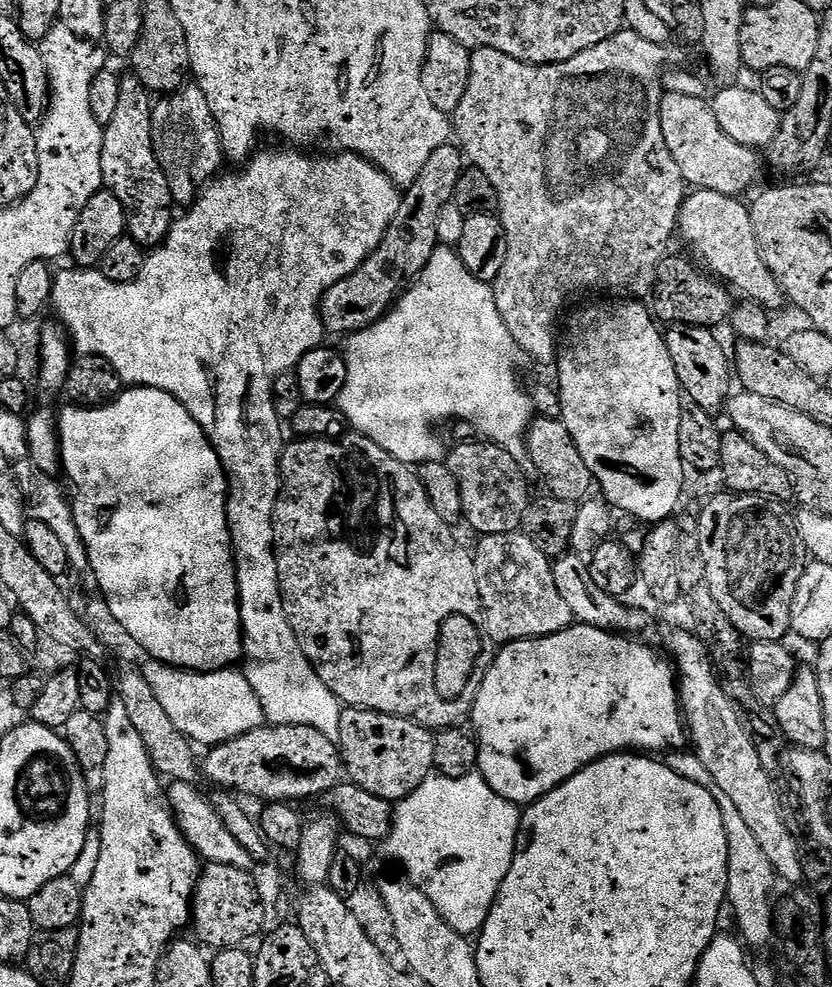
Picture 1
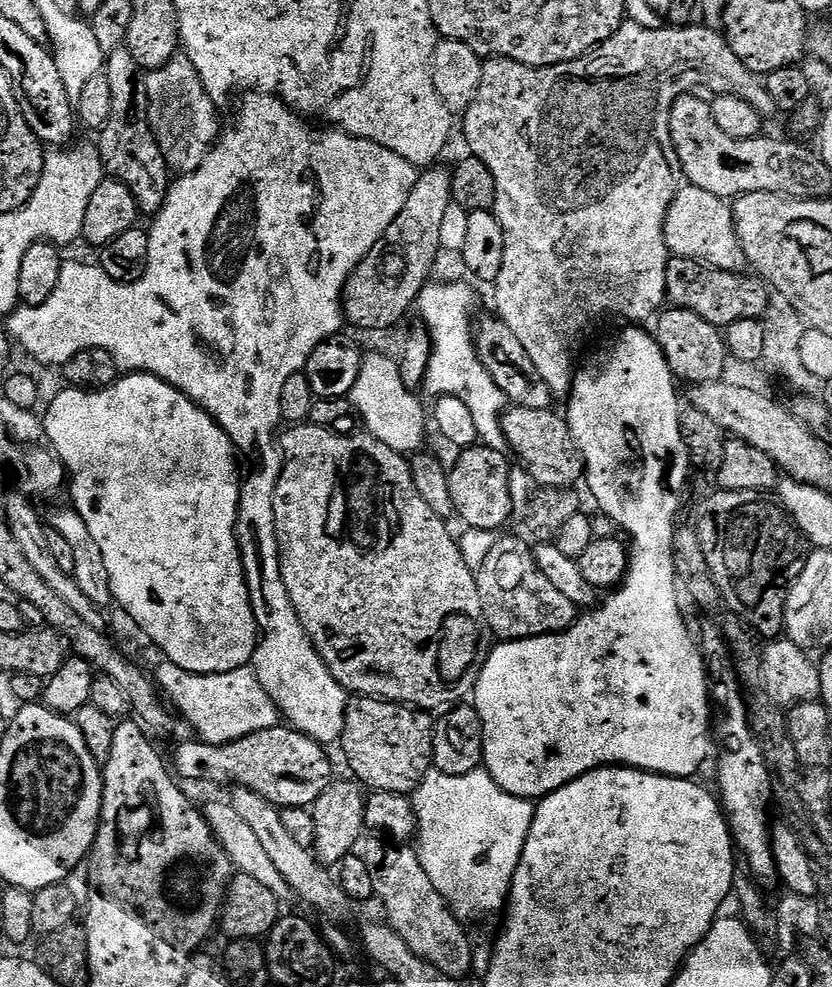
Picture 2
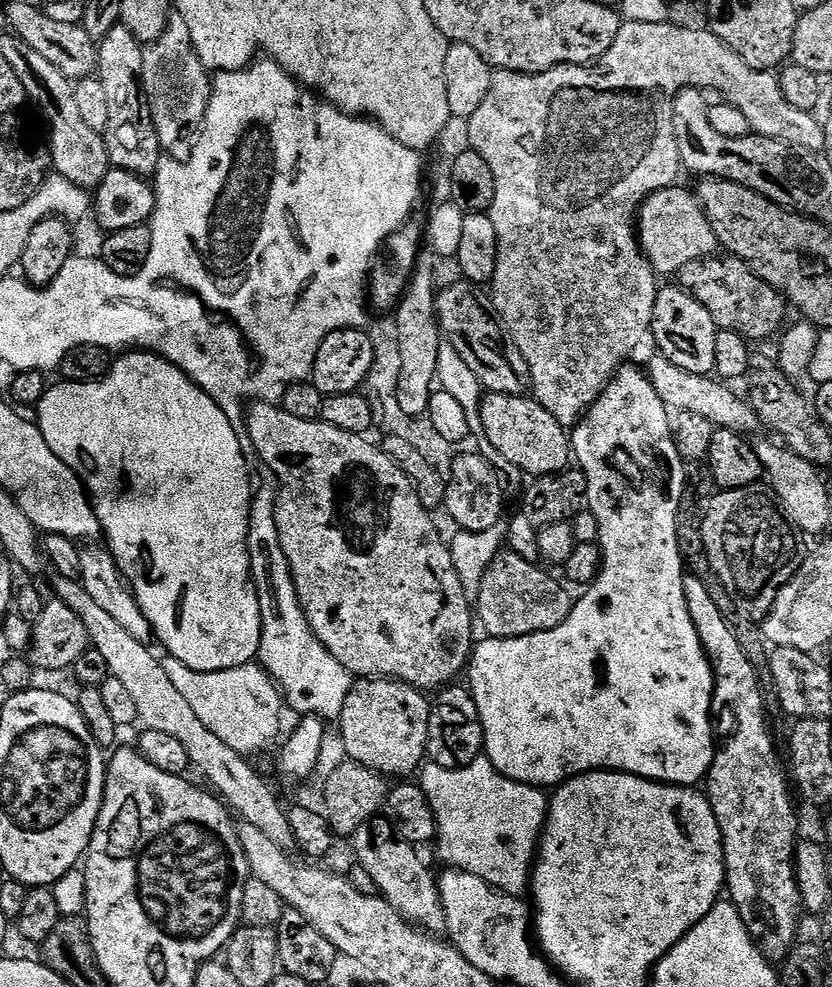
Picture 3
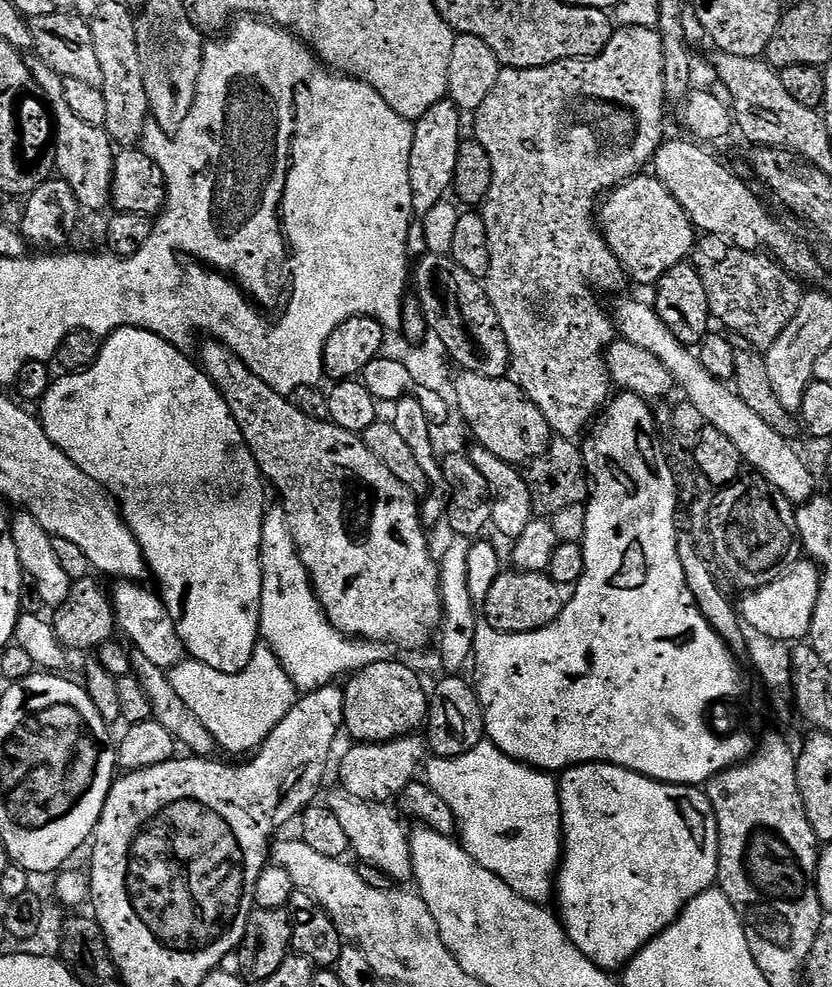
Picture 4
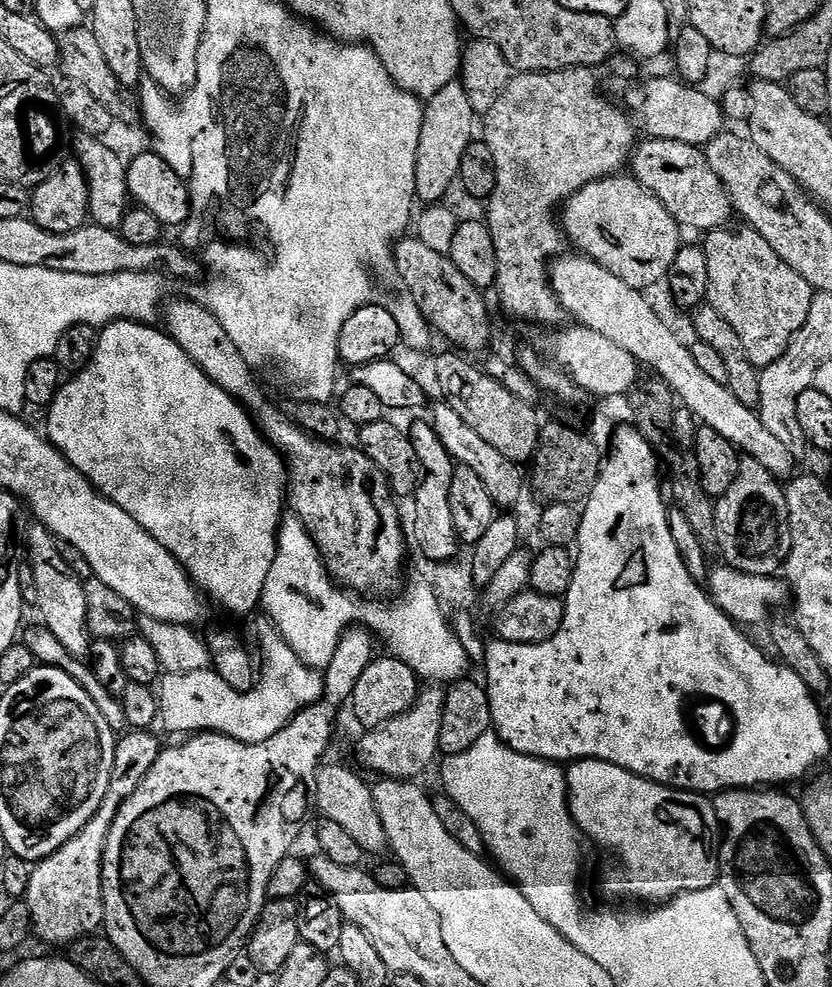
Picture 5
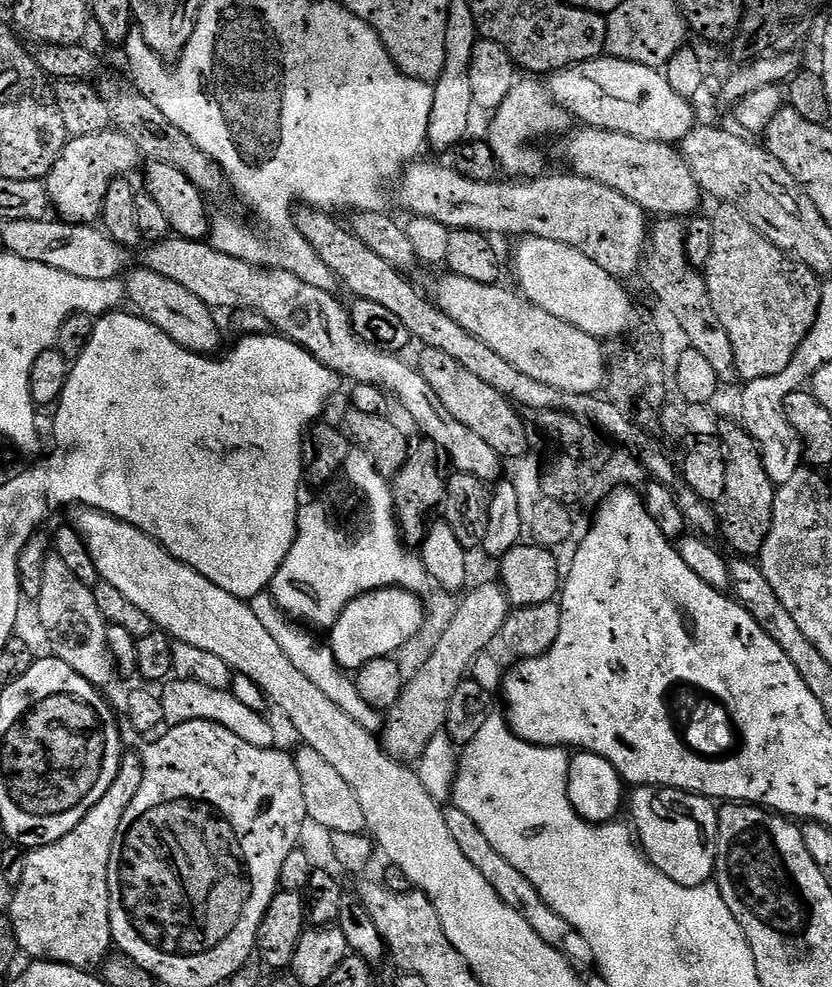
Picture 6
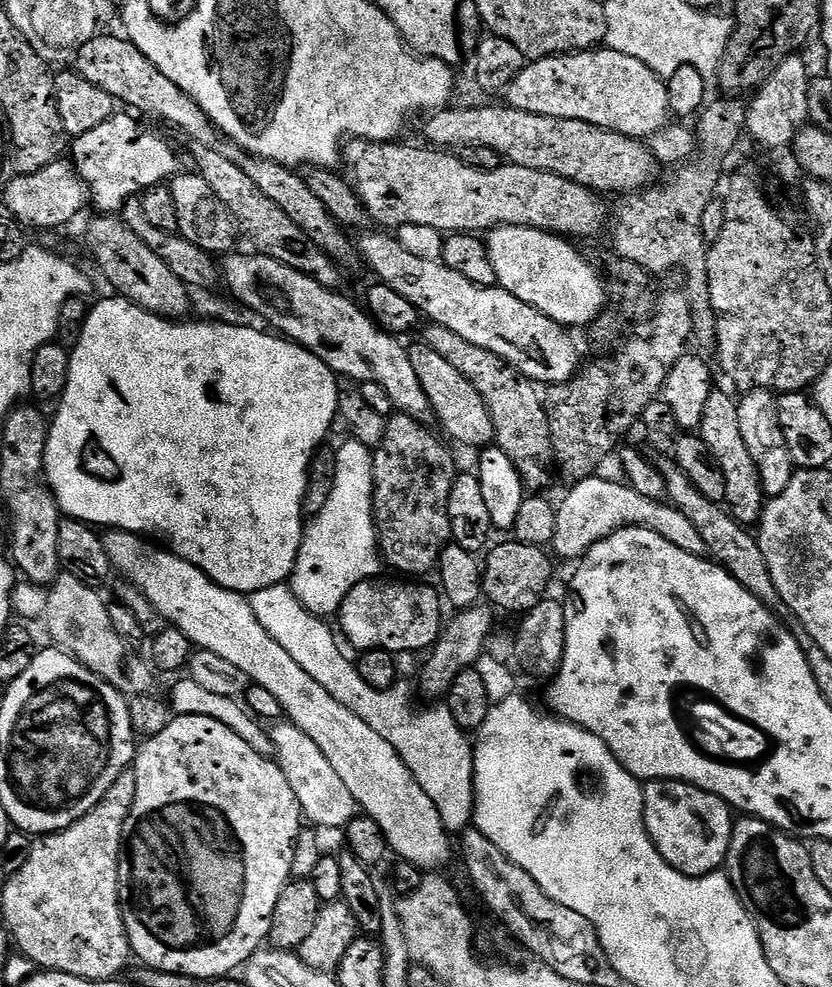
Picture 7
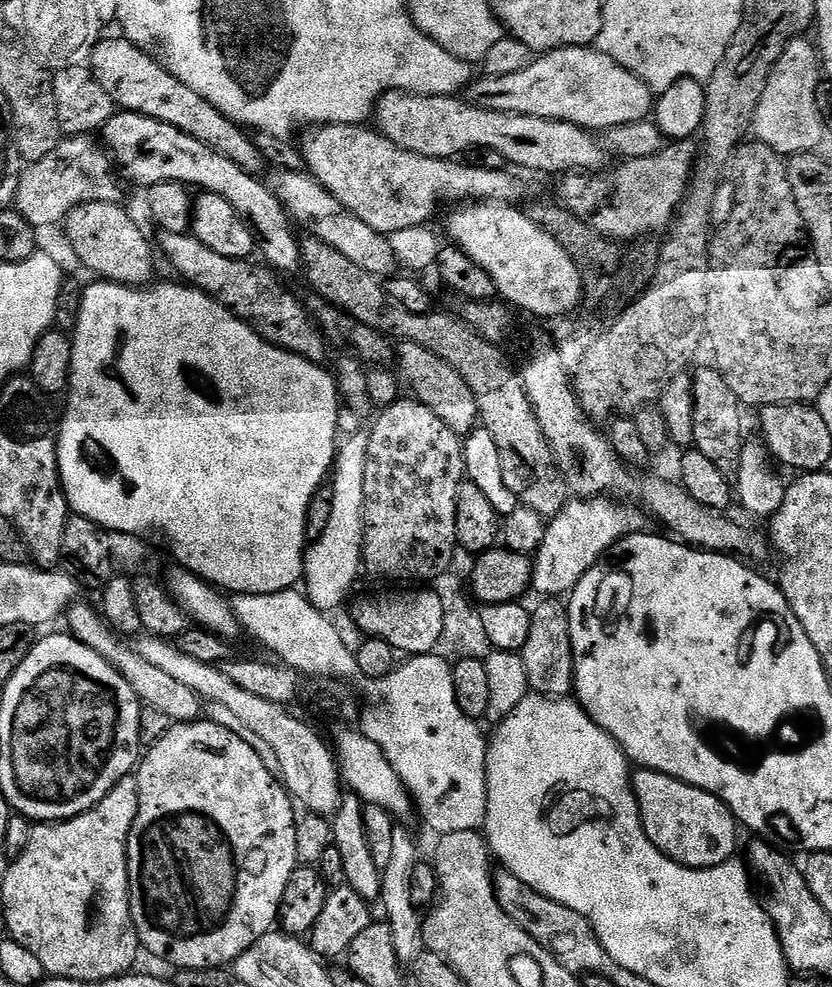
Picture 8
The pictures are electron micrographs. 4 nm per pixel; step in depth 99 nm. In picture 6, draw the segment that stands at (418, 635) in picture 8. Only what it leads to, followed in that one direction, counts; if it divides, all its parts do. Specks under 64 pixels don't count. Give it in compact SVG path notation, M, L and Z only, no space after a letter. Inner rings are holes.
M407 587L376 588L373 592L363 592L358 598L354 598L342 610L338 622L330 629L330 647L334 658L345 672L352 674L366 662L374 662L383 656L395 657L399 648L404 648L424 628L424 604L412 592L407 592Z

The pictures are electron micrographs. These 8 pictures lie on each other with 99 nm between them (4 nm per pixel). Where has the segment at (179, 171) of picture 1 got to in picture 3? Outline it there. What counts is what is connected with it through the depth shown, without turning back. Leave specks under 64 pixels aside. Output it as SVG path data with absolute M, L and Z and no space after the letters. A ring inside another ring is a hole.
M169 16L166 30L154 43L144 48L140 83L144 86L144 97L150 106L163 155L174 160L188 160L206 118L212 80L208 69L198 58L190 30L180 16Z

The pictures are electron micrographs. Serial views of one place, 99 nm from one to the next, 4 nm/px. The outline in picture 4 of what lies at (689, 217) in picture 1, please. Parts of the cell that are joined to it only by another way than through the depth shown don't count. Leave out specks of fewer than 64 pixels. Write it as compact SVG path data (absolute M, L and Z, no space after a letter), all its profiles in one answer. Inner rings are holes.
M652 174L635 176L634 179L613 189L599 205L598 223L600 231L604 233L605 242L618 258L620 265L624 267L631 283L633 280L636 284L656 286L668 270L685 263L691 257L692 249L695 248L698 239L698 229L692 225L686 210L678 206L674 194L670 194L670 190L666 190L666 186L662 186L662 182Z

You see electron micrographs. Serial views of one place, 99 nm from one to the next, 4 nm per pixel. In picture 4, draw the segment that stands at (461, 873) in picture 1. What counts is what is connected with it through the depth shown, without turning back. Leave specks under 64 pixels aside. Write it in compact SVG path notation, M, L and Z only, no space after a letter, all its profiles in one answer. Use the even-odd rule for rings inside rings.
M484 738L480 744L474 746L469 753L462 754L461 757L454 758L432 758L427 761L426 772L428 768L428 783L441 798L444 799L450 810L454 810L454 818L458 822L458 840L459 843L470 854L470 858L474 858L474 862L478 862L478 866L482 866L486 870L490 870L490 874L494 874L498 878L502 878L502 882L506 882L506 886L510 886L510 890L514 890L514 894L518 894L522 898L526 898L530 902L544 906L553 899L554 885L556 882L556 873L560 866L560 857L562 855L562 817L560 815L560 785L555 775L542 772L538 768L530 768L526 764L520 764L517 760L512 760L506 754L502 754L502 750L498 750L498 746L494 746L492 741Z

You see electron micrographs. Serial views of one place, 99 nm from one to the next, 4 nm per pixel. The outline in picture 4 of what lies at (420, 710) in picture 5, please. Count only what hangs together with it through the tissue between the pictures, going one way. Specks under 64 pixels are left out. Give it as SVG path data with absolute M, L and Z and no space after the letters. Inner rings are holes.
M413 734L403 736L397 740L391 740L385 744L361 744L356 742L350 754L346 755L338 762L340 768L340 784L339 787L343 791L348 792L354 798L365 802L392 802L399 797L400 793L406 790L406 786L410 786L416 779L416 771L421 771L422 765L425 763L426 744L419 735Z

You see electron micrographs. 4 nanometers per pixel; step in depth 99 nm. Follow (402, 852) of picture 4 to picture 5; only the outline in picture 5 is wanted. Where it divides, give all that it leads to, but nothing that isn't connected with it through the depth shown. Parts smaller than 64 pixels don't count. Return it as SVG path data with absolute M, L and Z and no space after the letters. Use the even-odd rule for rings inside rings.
M321 763L317 768L314 781L314 804L315 807L316 804L320 807L319 815L330 822L338 822L338 826L343 826L354 837L354 842L362 846L364 853L385 851L388 848L386 830L382 826L382 818L378 818L369 783L365 783L358 773L351 772L340 764L328 763Z

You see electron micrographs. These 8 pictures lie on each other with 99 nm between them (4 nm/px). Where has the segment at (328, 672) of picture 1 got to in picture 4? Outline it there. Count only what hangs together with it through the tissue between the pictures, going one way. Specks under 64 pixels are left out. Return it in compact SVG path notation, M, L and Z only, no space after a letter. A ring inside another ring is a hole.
M211 338L203 342L204 345L199 345L198 363L222 394L226 406L230 406L230 414L234 414L234 422L238 422L238 430L242 430L242 438L246 438L265 481L280 491L279 503L288 519L290 534L328 621L339 632L353 638L385 646L409 644L416 648L412 650L428 646L423 644L430 643L432 635L433 640L437 635L444 608L440 596L440 565L437 557L432 557L417 497L366 450L357 433L342 430L328 420L308 417L289 397L266 386L231 348Z

